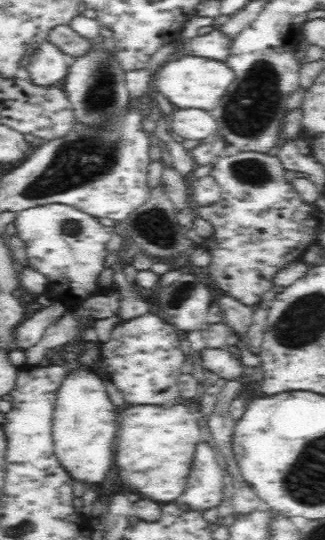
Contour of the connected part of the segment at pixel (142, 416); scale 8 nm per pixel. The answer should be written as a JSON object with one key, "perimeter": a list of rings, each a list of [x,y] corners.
{"perimeter":[[[136,405],[118,413],[114,467],[118,479],[132,491],[160,503],[172,503],[184,493],[194,443],[200,440],[196,417],[184,405]]]}

